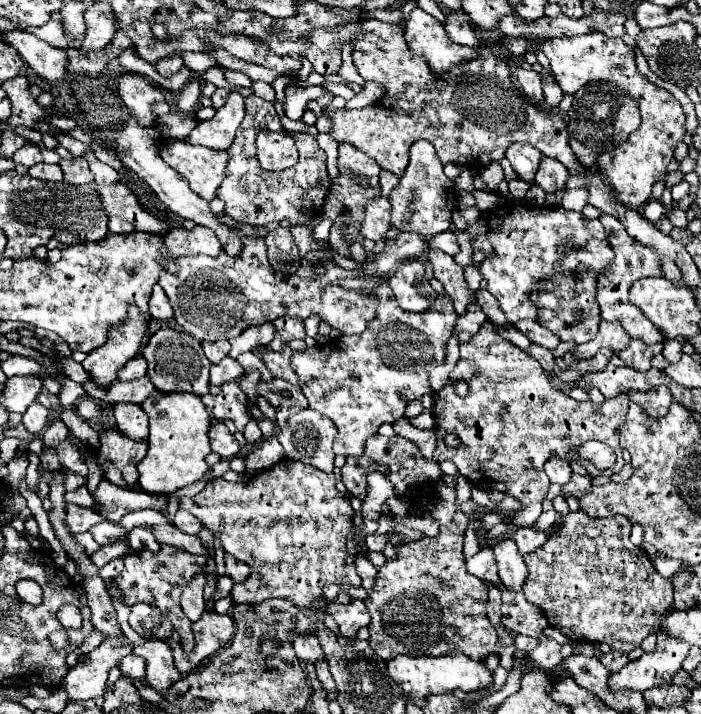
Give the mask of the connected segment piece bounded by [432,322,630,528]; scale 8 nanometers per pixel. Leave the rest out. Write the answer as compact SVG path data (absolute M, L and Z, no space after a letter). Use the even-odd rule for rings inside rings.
M486 322L480 332L476 336L472 336L470 342L460 344L460 362L456 364L454 372L452 372L452 384L448 384L446 388L442 388L440 392L434 394L434 418L436 418L436 438L438 438L438 448L434 450L434 460L452 460L458 468L458 472L468 478L474 486L482 488L482 490L498 490L504 492L508 496L512 496L514 500L518 500L522 504L520 512L518 512L518 520L512 520L514 526L532 526L536 522L536 518L542 512L542 500L548 494L548 476L544 472L544 464L546 460L558 456L564 458L568 462L576 460L574 448L582 446L588 440L600 440L604 444L608 444L614 452L616 452L616 464L608 470L598 470L592 462L584 462L586 470L592 476L612 476L616 472L622 470L624 460L622 460L622 446L618 442L618 434L616 430L624 424L624 416L628 412L628 394L618 394L614 398L606 398L602 404L592 404L590 400L578 402L572 400L568 394L554 390L542 370L542 366L530 358L526 352L522 352L518 346L514 346L512 342L504 340L502 336L498 336L494 332L492 322ZM474 368L478 368L480 372L474 374ZM458 380L466 380L468 384L468 396L458 396L454 392L454 384ZM446 434L456 434L456 438L460 440L462 446L458 448L448 448L444 444Z

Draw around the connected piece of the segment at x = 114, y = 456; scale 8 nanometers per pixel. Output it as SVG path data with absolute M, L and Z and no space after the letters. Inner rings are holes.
M112 428L106 430L100 436L100 448L98 448L98 464L102 464L106 458L110 458L114 462L114 466L124 474L128 484L136 484L138 482L138 462L144 458L148 444L144 442L134 442L130 438L126 438L120 430Z

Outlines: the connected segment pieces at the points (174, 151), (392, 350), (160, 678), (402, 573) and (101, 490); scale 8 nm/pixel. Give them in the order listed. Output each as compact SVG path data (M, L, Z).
M168 138L168 146L160 146L160 156L184 180L188 180L192 192L208 202L216 196L216 190L226 176L228 152L208 150L206 146L192 146L188 138Z
M382 282L372 292L372 298L378 300L376 316L372 322L368 322L362 334L340 336L328 344L316 344L290 356L290 366L298 374L298 384L308 398L308 406L316 412L322 412L336 424L338 434L334 438L334 452L344 456L360 456L364 452L364 442L374 436L382 424L396 422L404 416L406 404L410 400L420 400L430 392L428 374L432 366L444 360L446 342L450 340L458 318L450 298L444 292L438 292L430 310L420 314L408 314L406 310L400 310L400 306L396 306L396 298L392 298L392 288L386 282Z
M110 578L108 584L108 592L114 598L114 608L118 612L118 624L122 626L122 632L126 638L130 638L134 642L134 654L142 656L146 662L146 684L150 688L154 688L156 692L164 694L174 682L178 682L182 678L182 674L176 670L174 666L174 658L172 658L172 648L162 642L162 640L150 640L144 642L128 624L128 614L130 614L130 606L126 602L122 602L120 598L120 590L116 590L116 586L112 584L114 580Z
M456 508L454 520L442 526L440 536L436 538L422 538L398 548L396 558L388 560L378 570L378 580L374 588L368 592L364 604L372 616L368 626L370 630L370 648L384 660L390 660L400 654L408 656L442 656L450 650L464 650L464 654L472 656L474 660L484 660L490 650L496 648L498 634L486 616L486 602L488 602L488 586L486 582L478 580L476 576L468 574L462 554L462 542L470 520L468 516Z
M106 478L98 484L96 492L92 492L92 498L96 502L94 510L110 522L120 522L124 514L136 510L146 510L146 508L152 508L156 512L166 510L166 496L152 496L148 492L124 490L114 486Z

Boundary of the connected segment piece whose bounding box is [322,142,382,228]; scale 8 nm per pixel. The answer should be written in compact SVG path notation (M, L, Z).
M348 142L338 144L338 176L332 180L332 188L328 190L328 198L324 200L322 214L328 216L330 220L336 220L340 212L348 210L352 214L350 226L358 228L360 222L364 220L366 202L380 196L380 182L378 182L380 170L382 168L376 164L376 160L368 158L362 150L356 150L356 146L348 144Z

